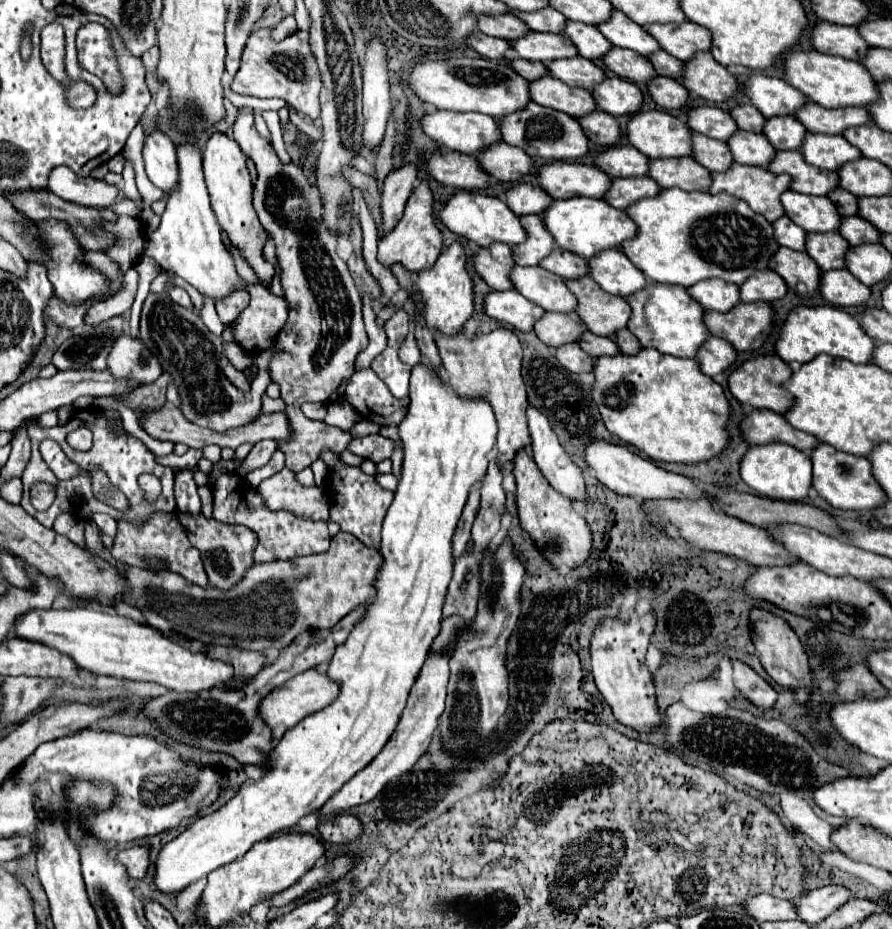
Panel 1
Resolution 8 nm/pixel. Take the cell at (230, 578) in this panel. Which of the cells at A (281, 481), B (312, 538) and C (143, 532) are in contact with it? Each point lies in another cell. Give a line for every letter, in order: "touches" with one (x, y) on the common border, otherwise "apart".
A: apart
B: touches (246, 527)
C: touches (193, 546)

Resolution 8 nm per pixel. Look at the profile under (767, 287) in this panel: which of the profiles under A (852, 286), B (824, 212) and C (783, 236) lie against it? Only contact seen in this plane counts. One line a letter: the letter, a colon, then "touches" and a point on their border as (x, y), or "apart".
A: apart
B: apart
C: apart

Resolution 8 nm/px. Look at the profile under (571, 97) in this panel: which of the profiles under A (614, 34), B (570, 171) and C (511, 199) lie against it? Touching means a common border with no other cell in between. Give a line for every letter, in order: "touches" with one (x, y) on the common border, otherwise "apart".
A: apart
B: apart
C: apart

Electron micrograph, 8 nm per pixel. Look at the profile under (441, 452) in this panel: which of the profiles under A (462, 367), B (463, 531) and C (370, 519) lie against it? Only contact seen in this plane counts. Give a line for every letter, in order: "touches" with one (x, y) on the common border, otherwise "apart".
A: touches (477, 398)
B: touches (459, 519)
C: touches (383, 520)

